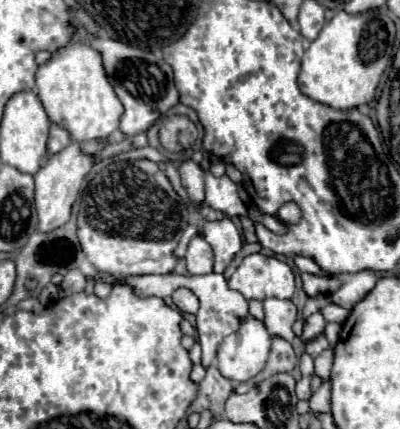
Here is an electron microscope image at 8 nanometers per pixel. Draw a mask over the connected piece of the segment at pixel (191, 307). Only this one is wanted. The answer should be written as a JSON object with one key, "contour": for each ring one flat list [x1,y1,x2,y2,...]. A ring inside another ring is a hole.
{"contour":[[186,288,176,290,176,292,172,294,172,300,174,300,174,304,176,304,182,312,188,312,188,314,196,314,198,308,200,308,198,298,196,298,192,292,188,292]]}

